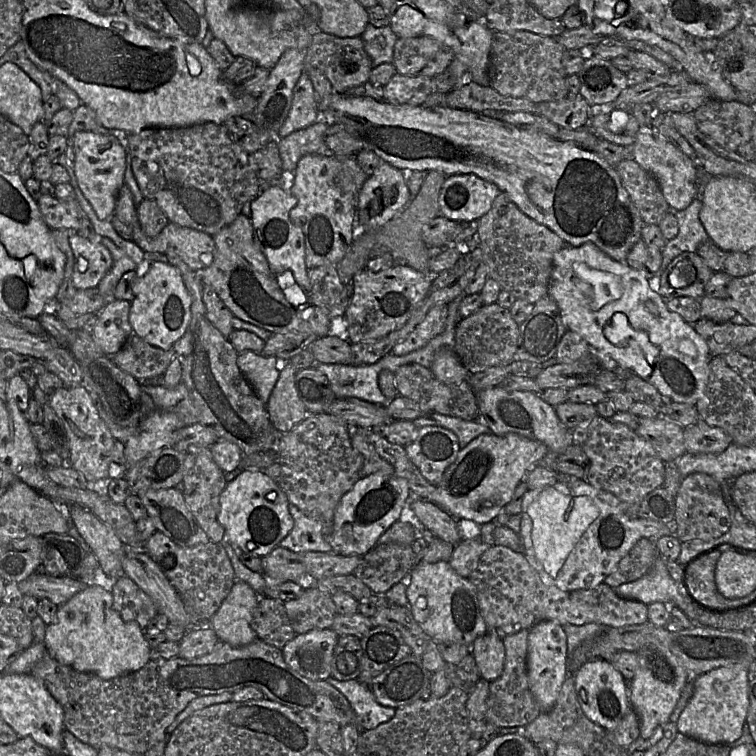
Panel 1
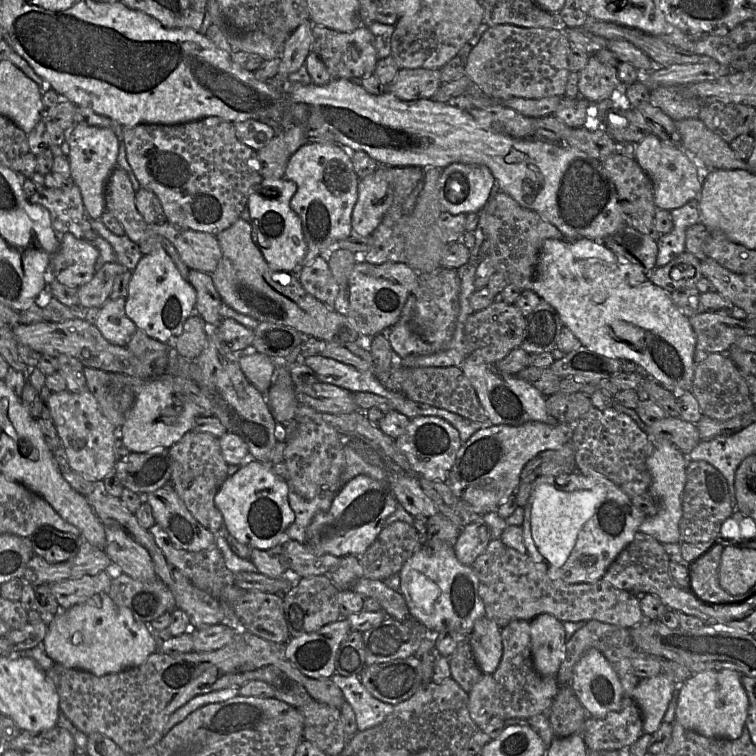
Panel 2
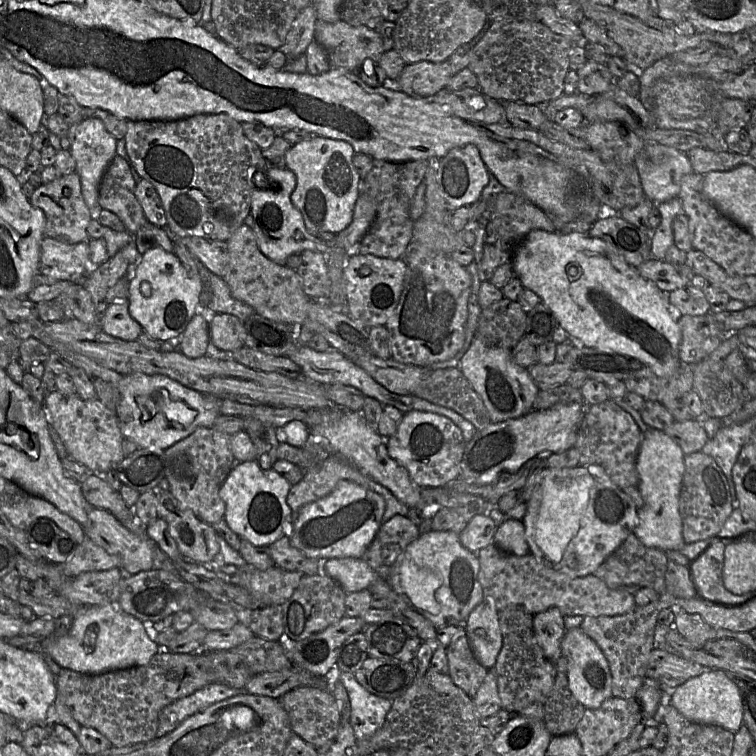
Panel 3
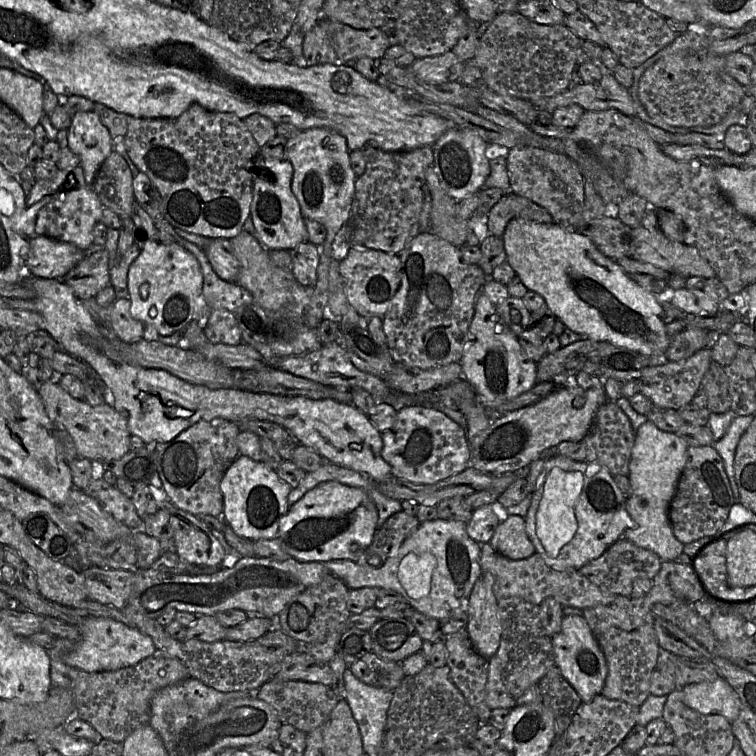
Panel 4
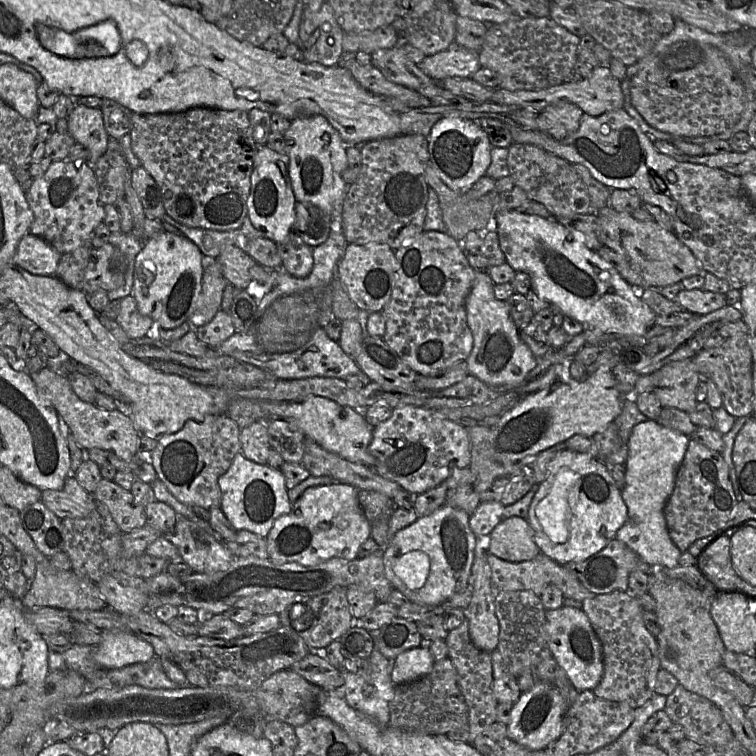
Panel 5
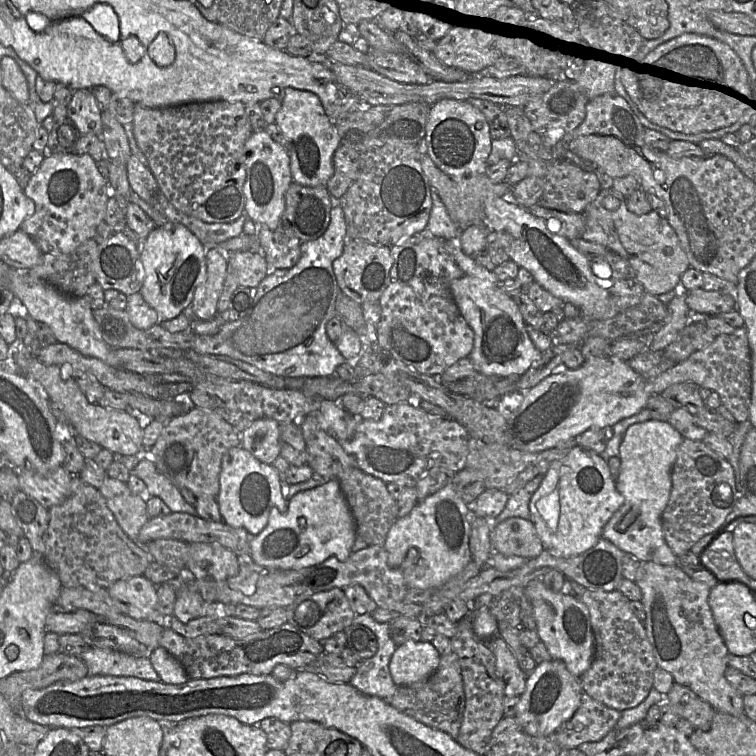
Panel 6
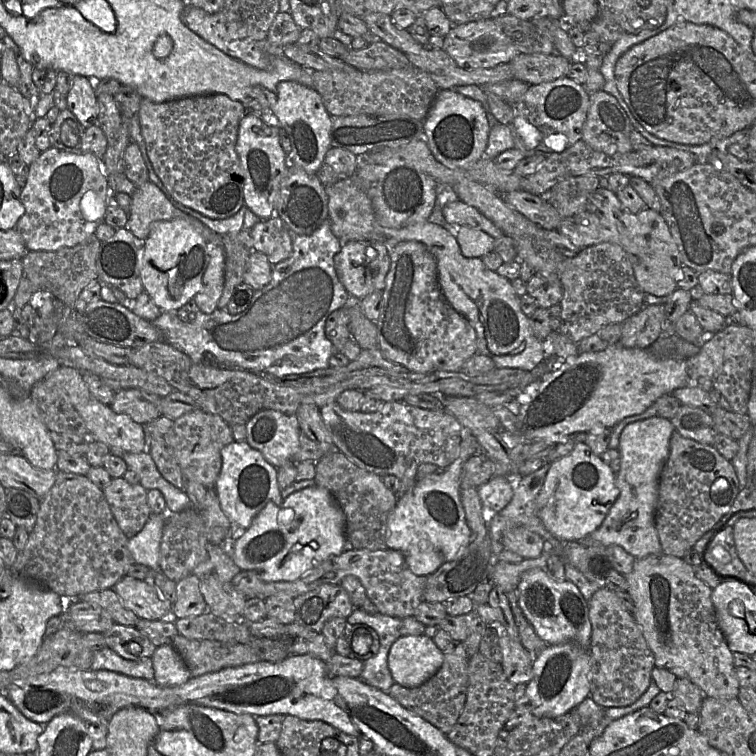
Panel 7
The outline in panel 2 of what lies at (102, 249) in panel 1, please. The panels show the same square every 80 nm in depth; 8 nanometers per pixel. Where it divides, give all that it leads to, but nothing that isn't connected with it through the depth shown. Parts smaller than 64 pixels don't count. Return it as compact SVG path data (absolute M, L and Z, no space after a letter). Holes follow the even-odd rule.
M71 233L60 235L59 240L60 245L49 262L52 275L67 286L79 287L89 282L96 271L97 248Z

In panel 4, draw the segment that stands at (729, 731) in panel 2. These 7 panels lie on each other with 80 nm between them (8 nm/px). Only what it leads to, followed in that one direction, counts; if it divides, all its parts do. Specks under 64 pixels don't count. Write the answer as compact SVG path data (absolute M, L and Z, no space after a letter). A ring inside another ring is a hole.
M722 677L682 688L683 702L701 714L719 714L730 723L741 715L741 702L733 687Z

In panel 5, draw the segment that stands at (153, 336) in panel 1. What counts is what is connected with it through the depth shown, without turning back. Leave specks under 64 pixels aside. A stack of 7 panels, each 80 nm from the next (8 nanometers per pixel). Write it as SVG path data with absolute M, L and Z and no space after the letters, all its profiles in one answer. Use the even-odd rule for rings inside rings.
M163 231L145 240L134 261L133 287L138 311L150 317L158 328L170 330L189 320L201 292L203 276L203 253L199 247L184 235Z

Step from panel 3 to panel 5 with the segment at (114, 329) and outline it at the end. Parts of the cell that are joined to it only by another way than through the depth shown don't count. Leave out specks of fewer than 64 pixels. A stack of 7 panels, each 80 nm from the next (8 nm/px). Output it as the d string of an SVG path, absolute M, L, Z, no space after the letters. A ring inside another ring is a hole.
M131 294L121 299L120 311L115 320L132 339L142 338L149 330L152 332L157 328L150 317L138 311L136 300Z

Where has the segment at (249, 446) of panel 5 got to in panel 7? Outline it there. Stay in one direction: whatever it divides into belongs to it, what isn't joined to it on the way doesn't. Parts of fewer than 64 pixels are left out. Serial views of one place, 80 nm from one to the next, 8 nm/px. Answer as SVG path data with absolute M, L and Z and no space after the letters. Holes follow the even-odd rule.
M273 409L257 412L246 424L245 441L260 451L267 462L279 468L293 458L300 447L301 430L296 415Z

